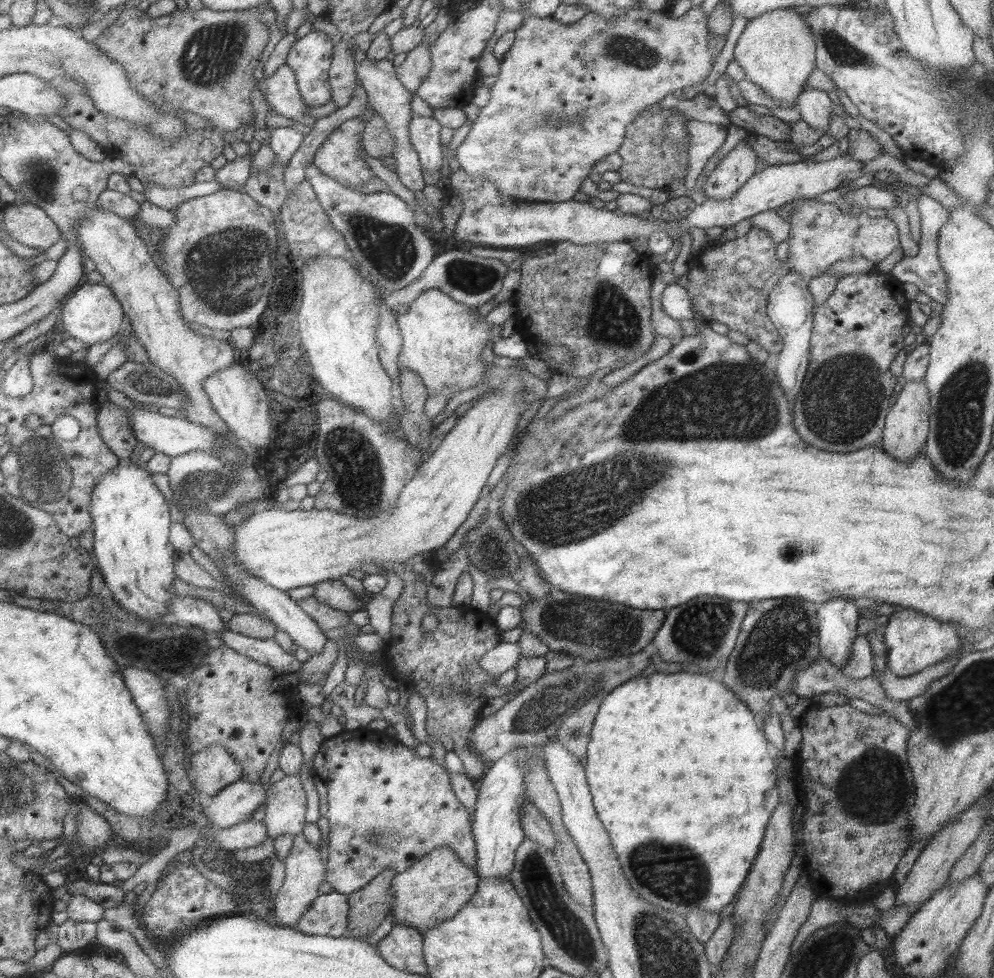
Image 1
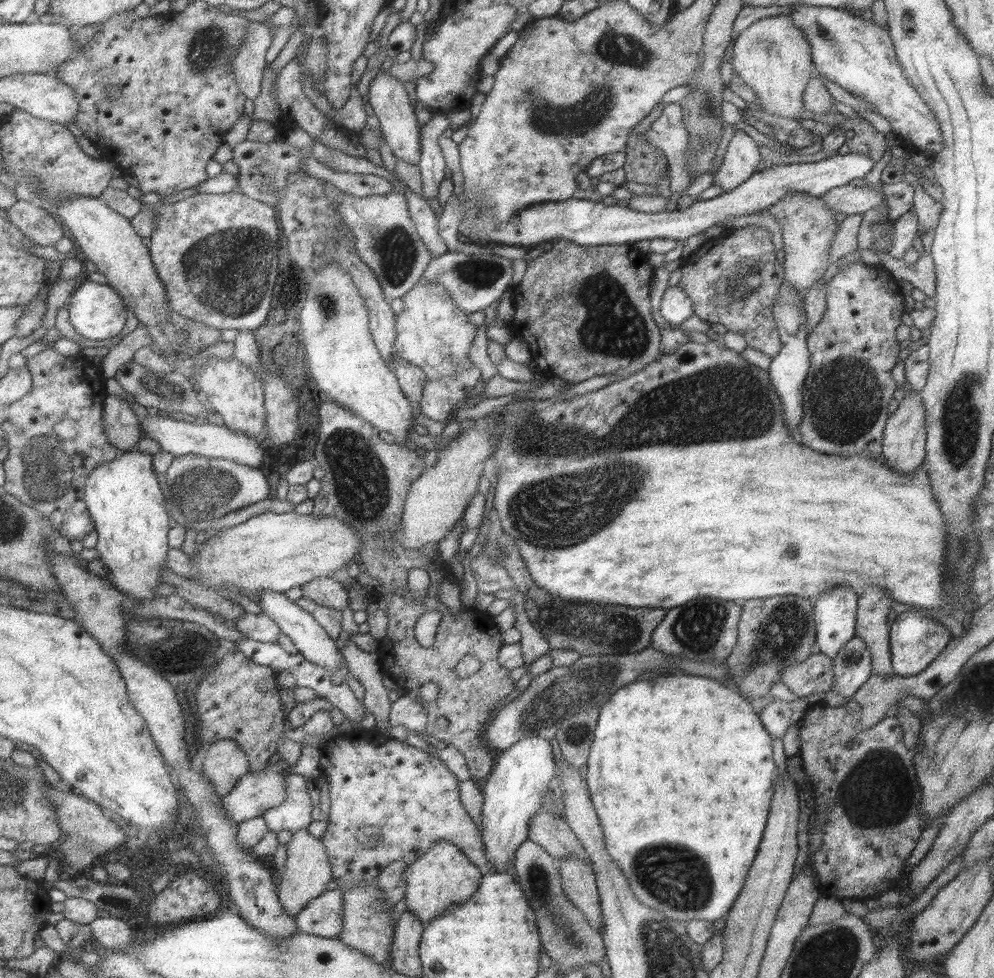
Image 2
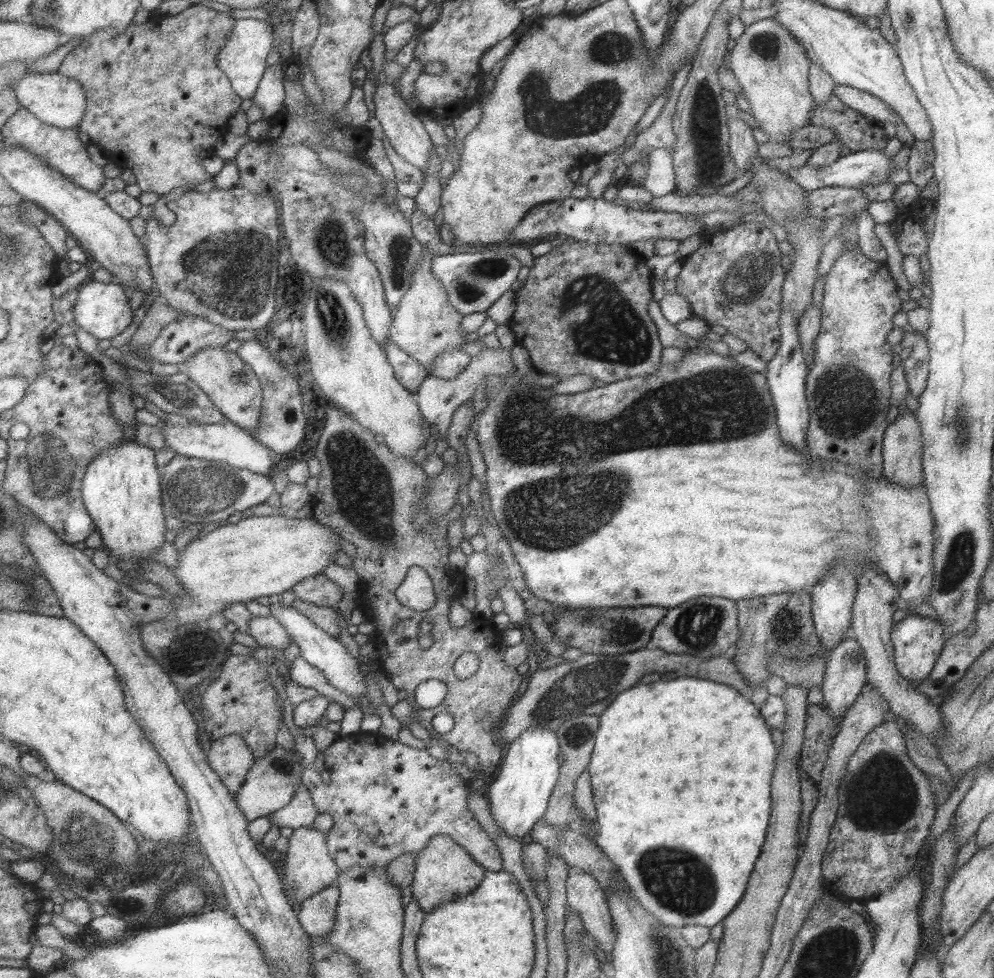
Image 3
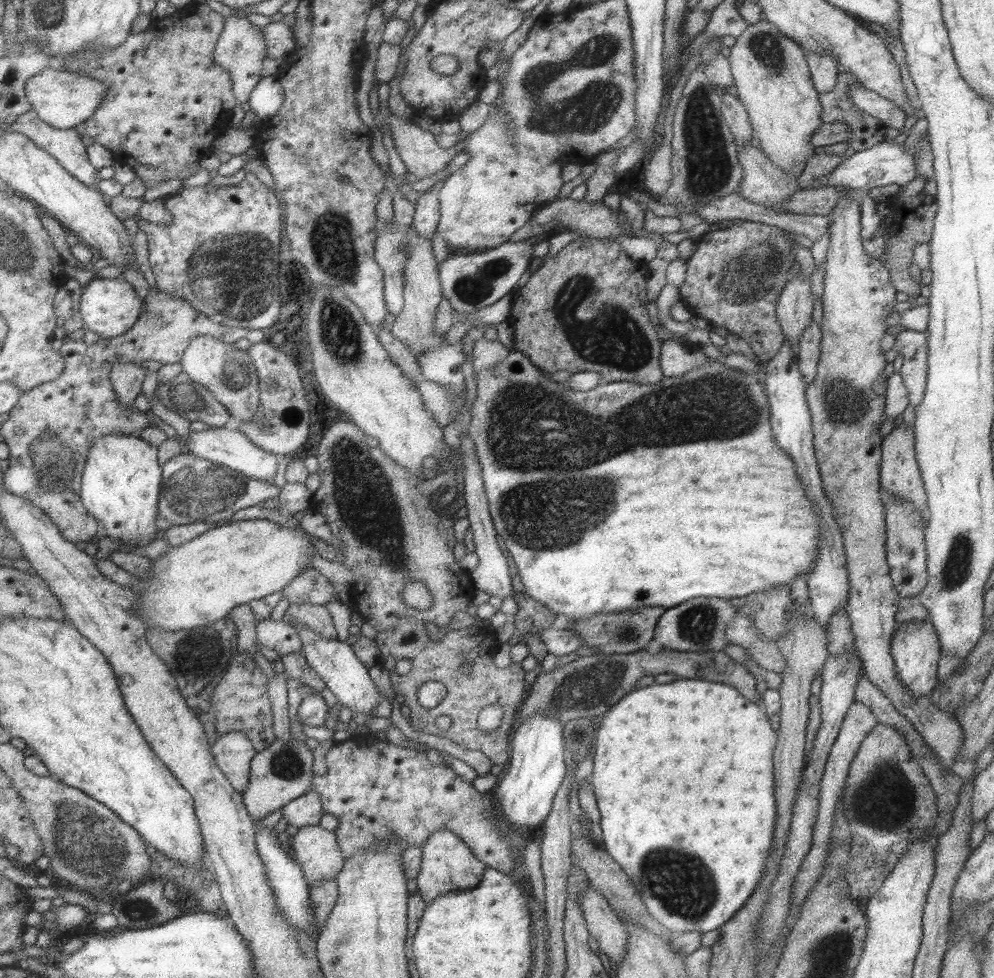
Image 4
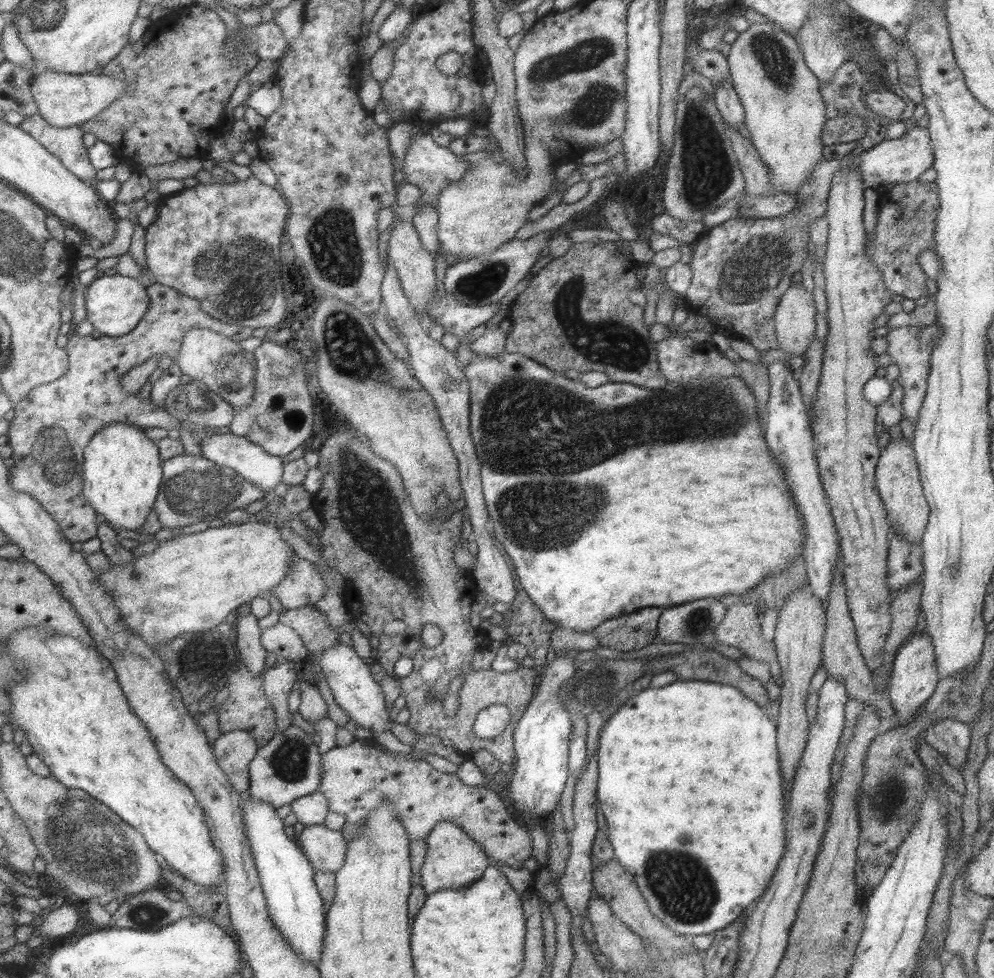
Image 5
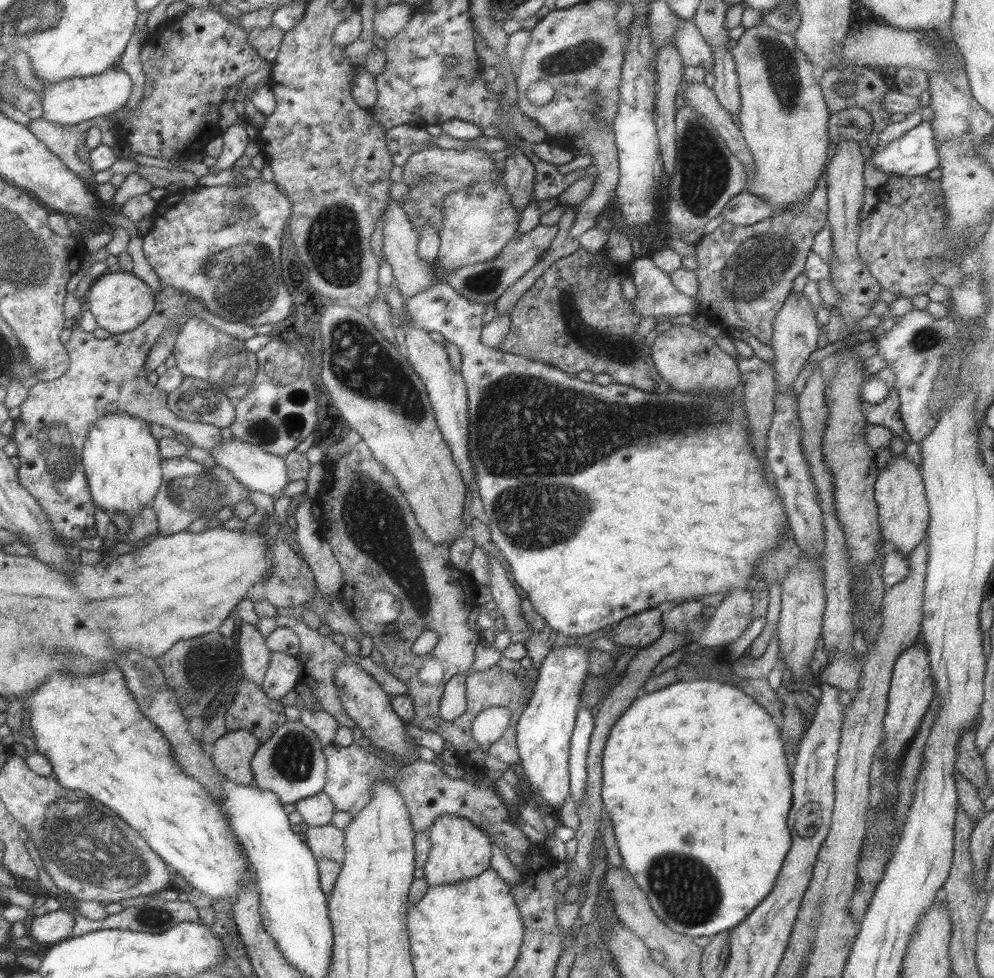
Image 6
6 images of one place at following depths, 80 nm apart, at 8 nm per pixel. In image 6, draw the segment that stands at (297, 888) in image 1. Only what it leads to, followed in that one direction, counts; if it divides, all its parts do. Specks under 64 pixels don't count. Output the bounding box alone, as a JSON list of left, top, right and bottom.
[303,825,344,865]

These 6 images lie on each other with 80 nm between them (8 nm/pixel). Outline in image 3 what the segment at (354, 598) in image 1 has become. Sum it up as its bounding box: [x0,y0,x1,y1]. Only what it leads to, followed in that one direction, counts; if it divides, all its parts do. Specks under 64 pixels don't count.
[291,574,342,608]

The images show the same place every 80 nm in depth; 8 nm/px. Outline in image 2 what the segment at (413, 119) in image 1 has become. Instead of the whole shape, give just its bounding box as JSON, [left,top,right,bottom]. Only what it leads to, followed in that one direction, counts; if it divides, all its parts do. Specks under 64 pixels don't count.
[418,112,448,204]

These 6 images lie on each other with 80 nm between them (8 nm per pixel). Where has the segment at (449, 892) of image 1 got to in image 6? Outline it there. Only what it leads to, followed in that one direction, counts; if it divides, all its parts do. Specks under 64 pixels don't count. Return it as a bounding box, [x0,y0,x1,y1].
[423,816,493,887]

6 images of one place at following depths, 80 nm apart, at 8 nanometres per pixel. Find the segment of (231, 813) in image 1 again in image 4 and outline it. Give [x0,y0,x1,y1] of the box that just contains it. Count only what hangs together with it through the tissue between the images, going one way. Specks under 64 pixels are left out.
[241,737,313,822]

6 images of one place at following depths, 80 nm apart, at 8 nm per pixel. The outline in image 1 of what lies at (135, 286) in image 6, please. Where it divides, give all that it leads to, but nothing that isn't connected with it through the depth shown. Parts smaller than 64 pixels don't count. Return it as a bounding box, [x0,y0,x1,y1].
[60,282,126,348]

